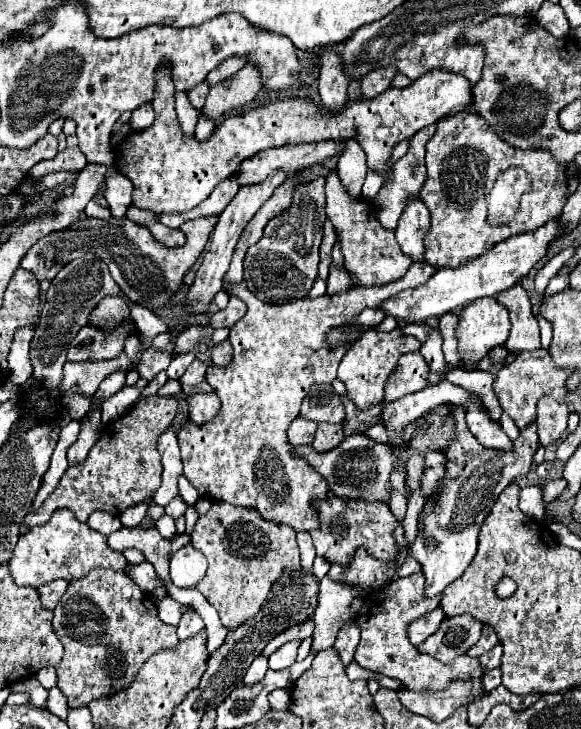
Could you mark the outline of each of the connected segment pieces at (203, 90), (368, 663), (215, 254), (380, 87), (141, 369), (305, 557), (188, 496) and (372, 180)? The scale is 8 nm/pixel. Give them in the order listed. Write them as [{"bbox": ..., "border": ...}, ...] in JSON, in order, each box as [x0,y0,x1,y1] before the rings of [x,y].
[{"bbox":[186,82,208,110],"border":[[[202,82],[200,86],[196,86],[196,88],[188,90],[186,94],[188,94],[188,100],[190,100],[192,108],[200,110],[200,108],[204,106],[204,100],[206,100],[206,94],[208,94],[208,84],[204,84],[204,82]]]},{"bbox":[354,572,482,690],"border":[[[416,572],[406,578],[398,578],[394,582],[388,582],[384,588],[366,594],[364,608],[356,616],[362,630],[362,640],[360,640],[360,648],[354,654],[354,660],[362,668],[400,680],[410,690],[424,690],[424,688],[440,690],[454,678],[480,678],[482,670],[480,670],[478,658],[460,656],[450,664],[442,664],[430,654],[422,654],[416,646],[410,644],[408,624],[422,618],[424,614],[432,612],[438,606],[440,606],[440,596],[436,598],[424,596],[422,572]]]},{"bbox":[188,172,286,312],"border":[[[276,172],[274,176],[270,176],[268,180],[260,182],[260,184],[254,184],[254,186],[242,186],[238,190],[238,194],[234,196],[234,200],[226,206],[226,210],[218,216],[218,224],[214,228],[214,234],[212,234],[212,242],[204,254],[204,258],[200,260],[200,266],[198,266],[198,272],[196,272],[196,278],[194,278],[194,284],[188,292],[188,304],[194,306],[194,312],[204,312],[206,306],[210,304],[210,300],[216,296],[216,292],[222,288],[222,276],[224,272],[228,270],[228,264],[230,264],[230,258],[232,258],[232,252],[234,252],[234,246],[236,246],[236,240],[240,238],[240,230],[244,230],[244,226],[248,224],[248,220],[252,218],[252,214],[258,212],[258,208],[272,196],[272,190],[276,186],[280,186],[282,182],[286,180],[286,172]]]},{"bbox":[362,66,398,98],"border":[[[394,66],[372,70],[368,76],[362,78],[362,96],[364,98],[374,98],[374,96],[382,94],[386,88],[390,88],[390,80],[394,78],[396,72],[398,70]]]},{"bbox":[136,348,172,380],"border":[[[146,348],[140,354],[140,360],[136,364],[136,370],[138,370],[140,378],[152,380],[160,370],[166,370],[168,368],[170,360],[172,358],[166,352],[160,352],[160,350],[154,350],[154,348]]]},{"bbox":[298,532,316,573],"border":[[[298,532],[298,546],[300,546],[300,563],[302,571],[308,573],[312,570],[312,562],[316,557],[313,541],[308,532]]]},{"bbox":[180,476,200,504],"border":[[[182,476],[180,478],[180,494],[182,494],[182,498],[186,500],[186,502],[190,502],[190,504],[194,504],[198,498],[200,498],[200,494],[196,492],[196,488]]]},{"bbox":[362,170,384,200],"border":[[[368,170],[368,176],[366,176],[366,182],[364,182],[364,188],[362,188],[362,196],[368,198],[368,200],[374,200],[374,196],[378,194],[378,190],[382,188],[384,180],[380,174]]]}]

